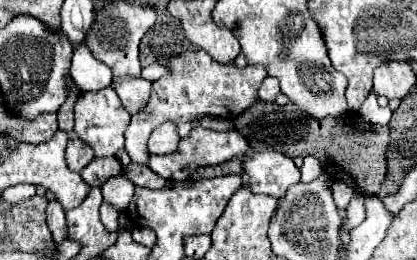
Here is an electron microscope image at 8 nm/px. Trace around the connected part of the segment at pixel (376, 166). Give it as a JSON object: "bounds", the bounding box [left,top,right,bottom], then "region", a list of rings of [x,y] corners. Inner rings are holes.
{"bounds":[233,101,389,195],"region":[[[257,101],[233,121],[235,129],[249,141],[253,151],[279,151],[287,157],[315,155],[325,173],[337,181],[343,181],[361,195],[375,195],[385,179],[387,169],[387,147],[389,147],[389,127],[371,125],[361,119],[359,113],[347,111],[341,117],[327,117],[321,121],[311,119],[293,103],[277,105]]]}

